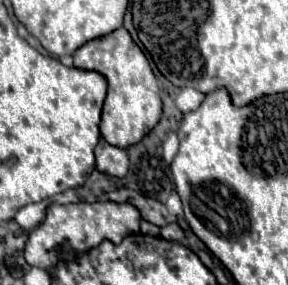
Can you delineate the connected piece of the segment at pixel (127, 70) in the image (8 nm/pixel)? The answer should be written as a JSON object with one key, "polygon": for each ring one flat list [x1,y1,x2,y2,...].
{"polygon":[[120,26,118,30,102,38,94,38,82,44,72,54,72,58,76,68,96,70,104,74,108,80,108,96,106,96,106,106,102,110,102,122,100,122,100,134,106,142,128,148,140,142,158,124,162,116,162,100,160,100,160,88,156,76,150,68,146,54,132,40,132,36,124,26]]}

